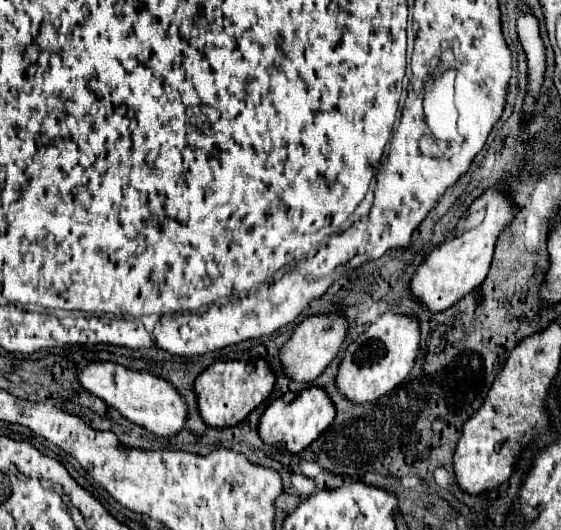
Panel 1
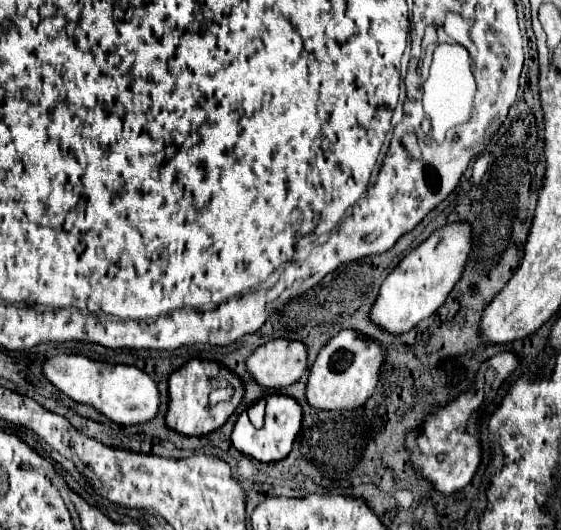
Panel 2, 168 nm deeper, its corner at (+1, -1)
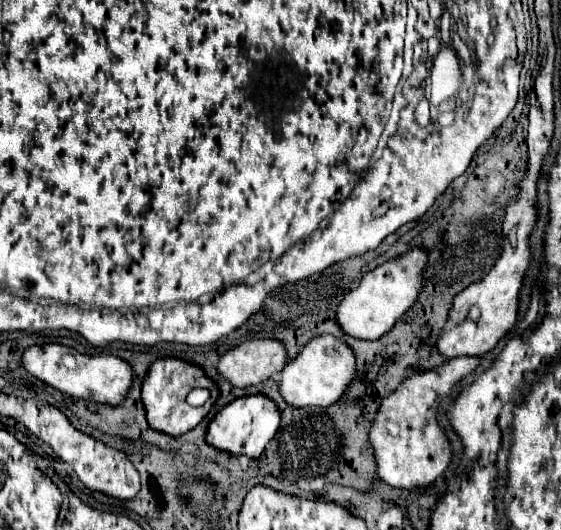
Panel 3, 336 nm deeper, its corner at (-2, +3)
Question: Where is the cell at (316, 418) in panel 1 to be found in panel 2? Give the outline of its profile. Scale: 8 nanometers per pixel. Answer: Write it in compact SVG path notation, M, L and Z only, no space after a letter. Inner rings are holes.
M267 395L265 401L267 401L265 423L261 427L255 427L249 421L247 413L243 411L237 417L229 439L231 439L231 445L237 451L241 451L241 453L245 453L245 455L249 455L249 457L253 457L257 461L271 463L271 461L279 461L281 457L285 457L289 453L289 449L293 447L293 441L295 441L295 437L297 437L297 433L301 429L301 407L297 405L295 399L291 399L287 395Z

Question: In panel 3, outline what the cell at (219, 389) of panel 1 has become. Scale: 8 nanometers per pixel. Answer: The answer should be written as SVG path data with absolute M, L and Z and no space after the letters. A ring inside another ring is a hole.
M158 359L156 363L152 363L144 385L142 385L142 401L146 407L146 419L150 423L152 429L168 433L168 435L184 435L190 429L194 429L200 421L204 421L208 417L208 413L212 411L212 407L216 405L216 401L220 399L220 389L216 387L216 383L204 373L202 367L188 363L184 359ZM198 387L208 387L212 397L202 405L202 407L192 407L186 397L192 389Z

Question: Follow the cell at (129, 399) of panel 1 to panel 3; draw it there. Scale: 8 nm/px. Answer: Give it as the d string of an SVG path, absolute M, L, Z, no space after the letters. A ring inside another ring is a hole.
M34 345L24 351L24 367L28 373L38 377L40 381L52 385L54 389L68 393L78 399L90 399L96 403L106 405L122 405L128 399L134 369L120 357L112 355L82 355L76 349L64 347L64 345Z

